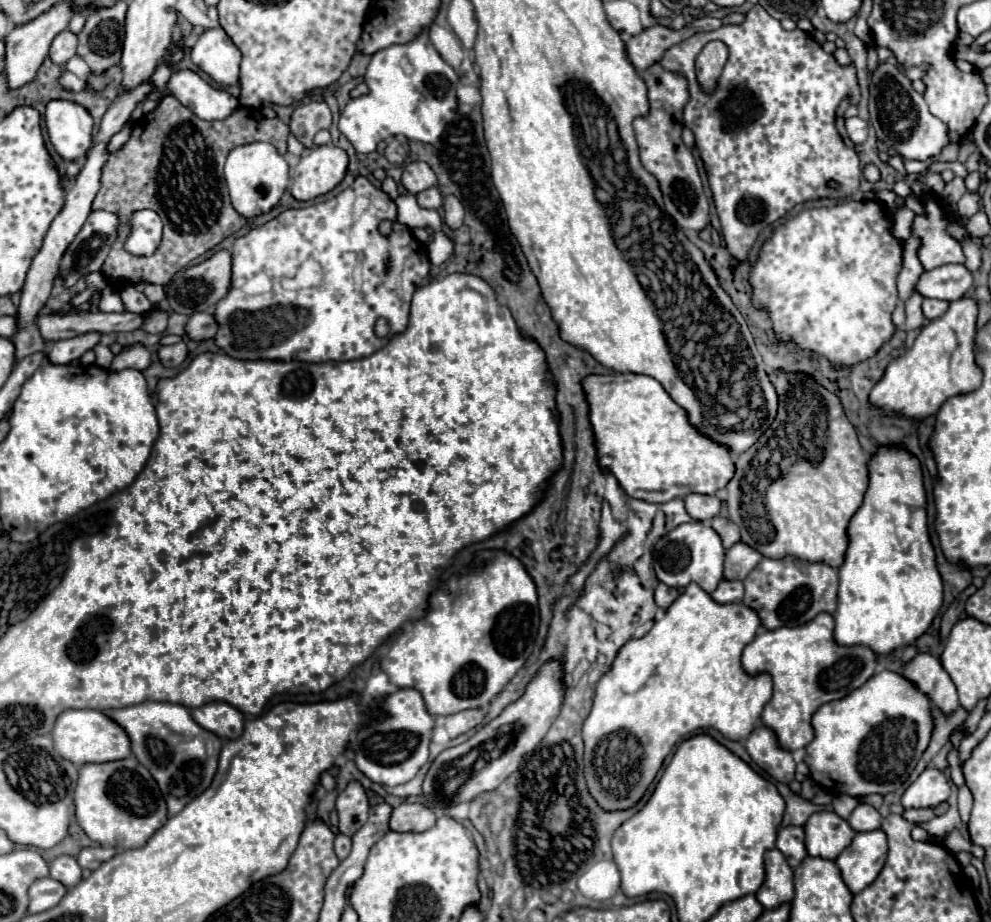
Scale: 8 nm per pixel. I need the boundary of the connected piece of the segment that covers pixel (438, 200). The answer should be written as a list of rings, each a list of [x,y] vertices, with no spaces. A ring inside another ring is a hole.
[[[433,186],[433,188],[427,188],[427,190],[419,192],[419,194],[417,194],[417,202],[419,202],[419,206],[421,206],[421,208],[437,210],[437,208],[443,204],[443,196],[441,196],[439,188],[437,188],[437,186]]]

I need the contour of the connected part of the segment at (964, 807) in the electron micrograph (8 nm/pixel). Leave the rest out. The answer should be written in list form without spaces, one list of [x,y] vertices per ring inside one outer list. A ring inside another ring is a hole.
[[[963,784],[963,786],[959,786],[959,814],[961,814],[963,824],[967,824],[967,820],[969,820],[971,806],[973,806],[973,796],[971,796],[971,790],[967,788],[967,784]]]

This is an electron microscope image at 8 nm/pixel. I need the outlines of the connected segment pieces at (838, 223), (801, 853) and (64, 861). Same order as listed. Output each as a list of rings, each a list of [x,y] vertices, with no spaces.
[[[849,200],[831,208],[807,208],[773,230],[773,236],[759,248],[749,284],[753,306],[769,314],[779,340],[793,342],[829,360],[837,370],[873,358],[891,340],[895,332],[891,314],[899,302],[895,280],[903,266],[903,242],[895,238],[893,220],[887,216],[889,212],[879,200]]]
[[[787,826],[787,828],[779,828],[777,834],[777,844],[775,844],[787,858],[791,868],[797,868],[801,864],[801,860],[807,856],[805,850],[805,832],[801,826]]]
[[[57,856],[49,868],[51,868],[51,878],[59,880],[67,888],[73,888],[83,878],[83,872],[73,856]]]

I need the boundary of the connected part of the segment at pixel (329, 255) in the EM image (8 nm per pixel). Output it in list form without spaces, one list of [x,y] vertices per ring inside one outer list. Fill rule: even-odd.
[[[357,176],[355,182],[335,198],[301,210],[285,210],[235,240],[231,250],[229,294],[221,298],[215,308],[215,320],[219,320],[215,342],[225,354],[239,360],[359,360],[371,356],[387,344],[387,338],[407,328],[413,292],[427,276],[429,258],[425,244],[419,246],[411,228],[397,222],[395,202],[365,176]],[[381,220],[393,222],[395,230],[387,238],[379,234]],[[379,318],[389,322],[387,338],[377,338],[375,334],[375,322]]]

